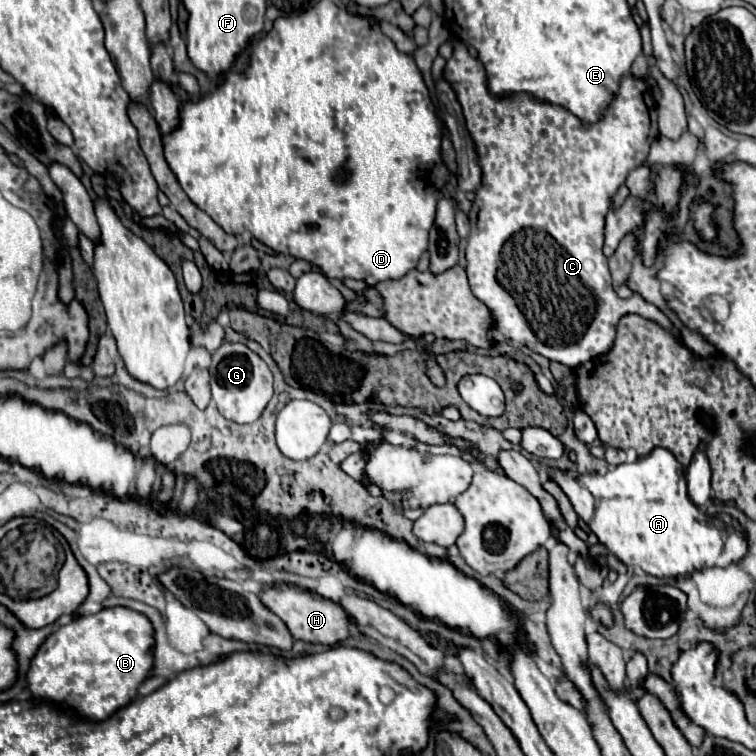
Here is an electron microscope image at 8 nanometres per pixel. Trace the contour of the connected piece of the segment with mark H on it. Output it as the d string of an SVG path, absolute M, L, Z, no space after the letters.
M274 586L274 588L260 592L260 598L274 614L278 614L286 622L288 630L292 632L296 640L304 640L310 644L336 646L352 636L354 620L350 620L350 616L346 616L346 612L342 612L342 608L338 608L338 604L334 602L320 600L320 598L310 596L308 592L300 592L294 588L282 588L282 586Z

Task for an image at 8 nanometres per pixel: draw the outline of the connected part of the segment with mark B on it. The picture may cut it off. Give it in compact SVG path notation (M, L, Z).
M118 606L104 608L92 616L78 616L70 624L60 626L54 634L50 634L38 648L26 676L28 690L34 698L50 700L58 704L58 708L66 708L70 712L78 712L78 716L86 716L86 720L106 720L106 716L112 716L116 710L124 708L136 696L138 686L150 676L154 664L152 646L154 630L144 614Z

